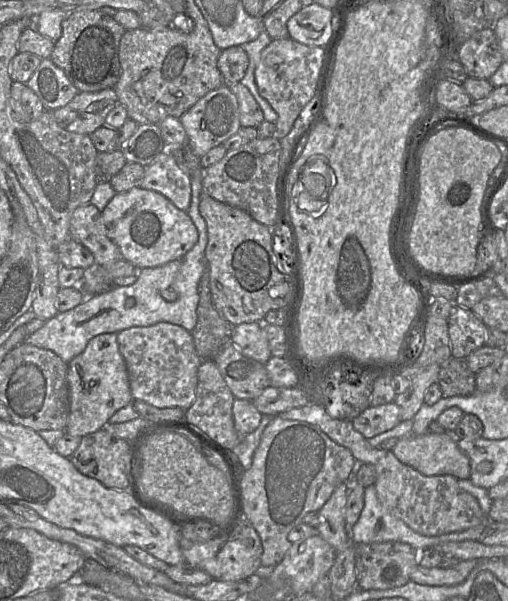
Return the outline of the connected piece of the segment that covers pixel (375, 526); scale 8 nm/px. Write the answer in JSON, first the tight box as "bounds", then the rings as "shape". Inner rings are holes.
{"bounds":[349,486,487,552],"shape":[[[375,486],[366,487],[364,492],[364,507],[357,522],[349,529],[350,538],[357,543],[380,543],[380,542],[401,542],[411,545],[414,549],[421,552],[428,548],[437,547],[450,541],[478,541],[480,535],[487,525],[479,525],[461,532],[453,532],[436,536],[423,536],[412,530],[401,519],[391,514],[378,500]]]}

